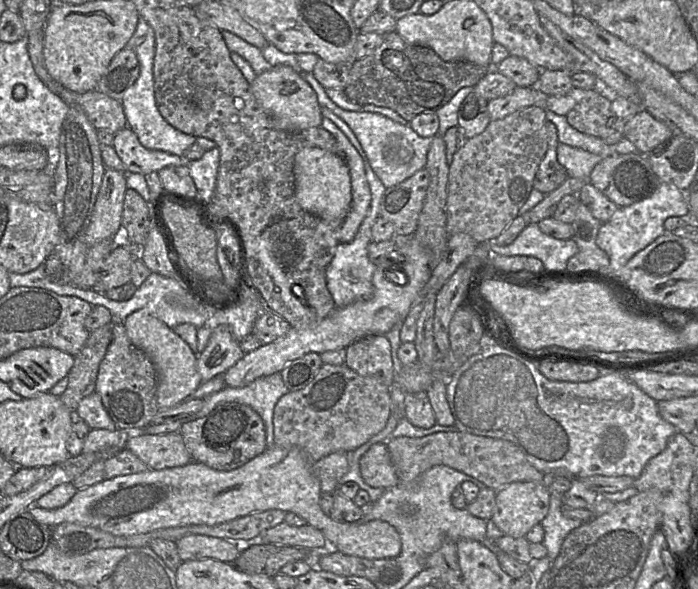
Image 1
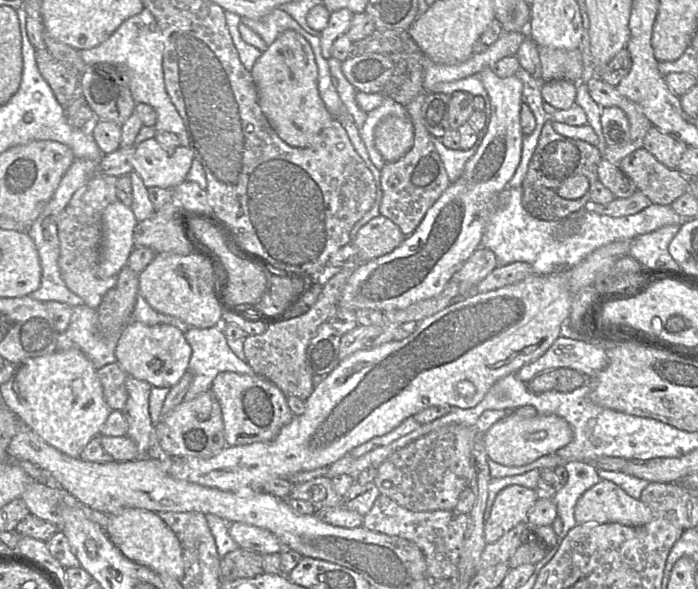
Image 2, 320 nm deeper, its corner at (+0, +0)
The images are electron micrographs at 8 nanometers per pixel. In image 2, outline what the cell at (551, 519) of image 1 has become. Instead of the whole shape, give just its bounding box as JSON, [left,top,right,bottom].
[542,461,601,567]

